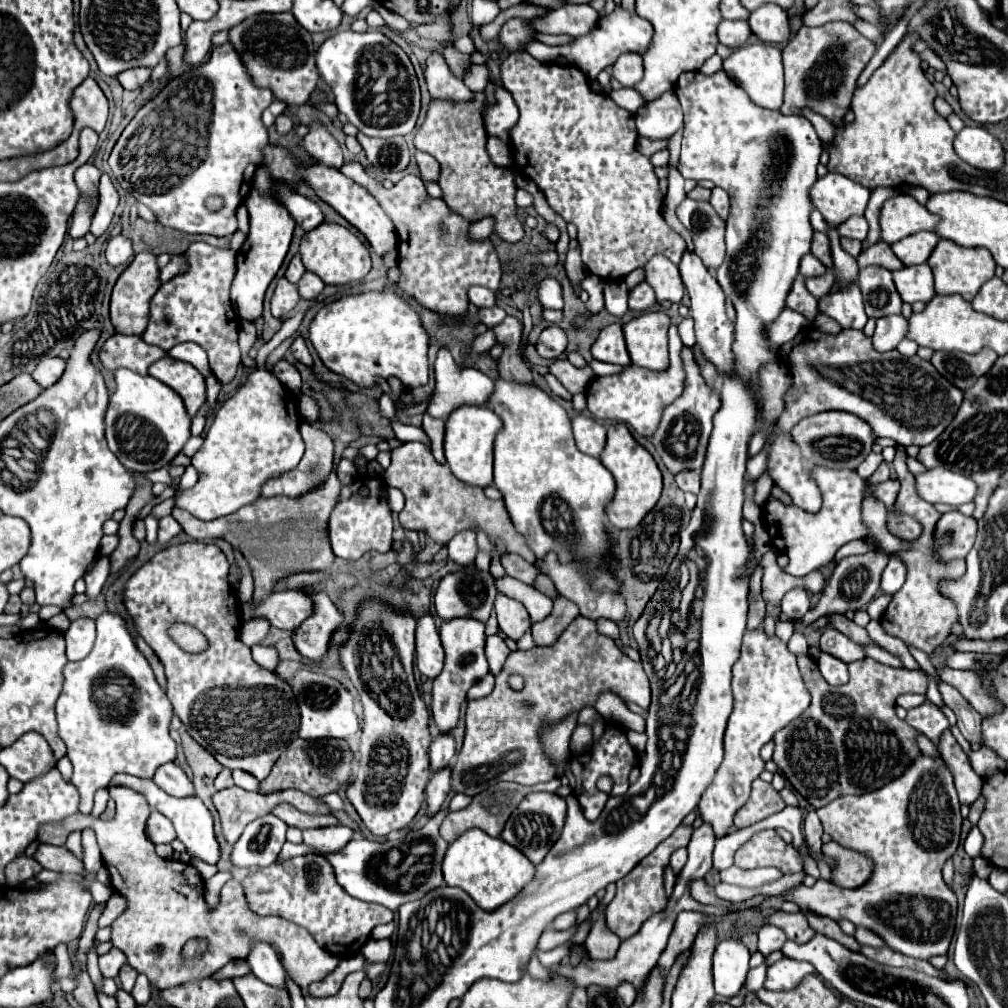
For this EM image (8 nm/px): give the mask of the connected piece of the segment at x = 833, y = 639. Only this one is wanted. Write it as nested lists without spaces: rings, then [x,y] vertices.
[[[828,625],[824,629],[824,633],[820,637],[820,645],[822,645],[822,651],[842,659],[844,663],[852,663],[852,661],[858,661],[858,659],[866,657],[862,645],[854,643],[852,639],[848,639],[840,631],[836,631],[832,625]]]

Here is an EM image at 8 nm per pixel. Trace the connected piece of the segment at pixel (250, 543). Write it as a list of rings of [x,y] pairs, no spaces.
[[[332,471],[326,483],[310,489],[306,495],[260,497],[248,507],[242,507],[236,513],[230,513],[222,519],[214,519],[210,523],[202,523],[200,519],[194,519],[194,515],[182,509],[172,509],[172,513],[190,537],[198,541],[222,537],[228,543],[236,545],[252,567],[256,587],[254,599],[262,599],[262,595],[272,593],[272,587],[278,579],[298,571],[320,571],[334,563],[334,553],[330,551],[328,538],[328,517],[336,504],[340,489],[340,479]]]

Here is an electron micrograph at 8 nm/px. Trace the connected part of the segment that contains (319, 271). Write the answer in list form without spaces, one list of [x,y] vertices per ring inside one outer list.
[[[322,223],[322,227],[306,233],[300,243],[300,255],[296,253],[286,269],[286,279],[290,283],[298,283],[306,269],[310,273],[316,273],[326,285],[344,285],[350,281],[358,281],[370,271],[370,251],[354,233],[336,223]]]

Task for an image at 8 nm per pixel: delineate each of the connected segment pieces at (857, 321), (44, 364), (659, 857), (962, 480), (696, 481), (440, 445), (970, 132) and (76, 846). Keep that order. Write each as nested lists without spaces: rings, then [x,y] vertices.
[[[858,283],[850,285],[846,291],[836,291],[818,299],[818,311],[840,323],[842,329],[864,329],[868,315],[864,313],[862,295]]]
[[[44,357],[38,367],[32,371],[32,377],[34,381],[40,385],[40,387],[50,387],[54,385],[60,377],[62,377],[62,371],[64,371],[64,361],[60,357]]]
[[[682,823],[682,827],[678,827],[678,831],[674,831],[674,835],[670,835],[670,839],[666,839],[666,843],[660,843],[650,855],[642,859],[642,863],[638,863],[638,867],[634,867],[634,871],[630,871],[630,875],[616,881],[616,897],[606,907],[606,921],[608,921],[608,927],[622,941],[632,937],[642,927],[642,923],[648,921],[654,913],[662,913],[666,909],[668,899],[664,893],[664,869],[668,867],[670,855],[676,849],[688,847],[690,837],[692,837],[692,825]]]
[[[942,467],[918,473],[916,489],[918,497],[928,503],[948,503],[956,507],[972,501],[976,495],[976,487],[970,477]]]
[[[684,471],[684,475],[676,475],[676,485],[682,491],[690,491],[690,493],[698,495],[698,491],[700,491],[700,475],[696,471]]]
[[[424,415],[424,425],[422,429],[426,431],[426,435],[430,437],[432,441],[432,453],[434,453],[434,459],[438,463],[446,463],[444,459],[444,421],[442,419],[434,419],[430,415]]]
[[[964,127],[954,139],[954,151],[982,171],[998,171],[1004,165],[1002,143],[984,127]]]
[[[75,831],[71,833],[66,841],[65,847],[70,850],[76,857],[83,858],[83,847],[81,833]]]

